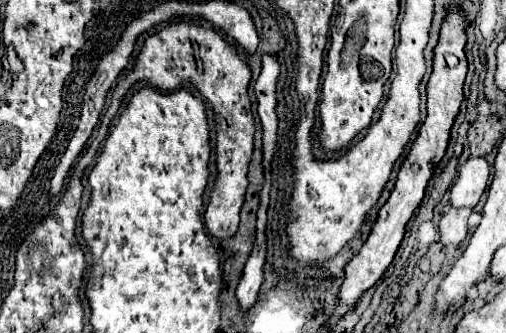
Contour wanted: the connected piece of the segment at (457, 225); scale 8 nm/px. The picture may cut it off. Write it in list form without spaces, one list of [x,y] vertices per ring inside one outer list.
[[[449,208],[441,222],[439,222],[439,232],[441,232],[441,242],[445,246],[449,244],[461,244],[467,236],[467,218],[473,210],[471,208]]]

